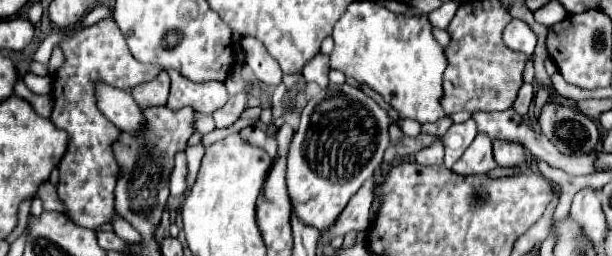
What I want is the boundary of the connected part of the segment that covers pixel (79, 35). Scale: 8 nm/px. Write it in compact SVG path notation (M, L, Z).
M112 16L100 20L94 26L84 26L80 30L76 30L72 36L68 36L68 38L64 38L60 42L60 48L64 52L64 64L58 68L58 72L52 78L54 106L52 106L50 120L58 128L62 128L62 130L66 130L70 134L70 146L68 146L68 152L64 154L60 166L58 166L60 180L58 180L56 190L58 190L60 200L68 208L68 218L72 222L76 222L82 228L98 230L98 226L110 224L116 218L116 210L114 210L114 186L116 186L116 180L118 180L120 166L118 166L118 162L114 158L112 146L120 138L122 132L98 110L98 106L96 106L96 90L94 88L96 88L98 82L104 82L104 84L120 88L120 90L132 90L134 86L138 86L142 82L154 80L162 72L162 68L158 64L138 62L130 54L130 50L126 46L126 40L124 40L124 36L122 36L122 32L116 26L116 22L114 22Z

